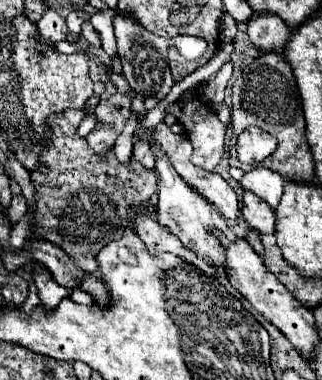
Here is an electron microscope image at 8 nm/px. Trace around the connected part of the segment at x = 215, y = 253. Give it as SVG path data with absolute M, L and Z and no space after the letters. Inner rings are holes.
M137 125L137 129L141 131L141 139L147 141L151 145L151 151L155 153L155 173L159 177L159 203L157 203L157 221L165 227L171 229L173 235L177 235L181 239L181 243L185 247L189 247L191 251L195 251L199 257L207 259L211 265L221 265L225 261L221 243L217 241L217 237L211 235L211 229L219 229L227 239L235 239L237 235L227 227L225 219L221 217L221 213L209 205L209 201L205 201L205 197L201 197L201 193L197 193L197 189L193 189L191 185L185 185L185 181L181 181L181 175L169 165L169 157L165 157L165 153L161 153L161 149L157 149L157 145L153 145L153 129L143 129L141 125Z

